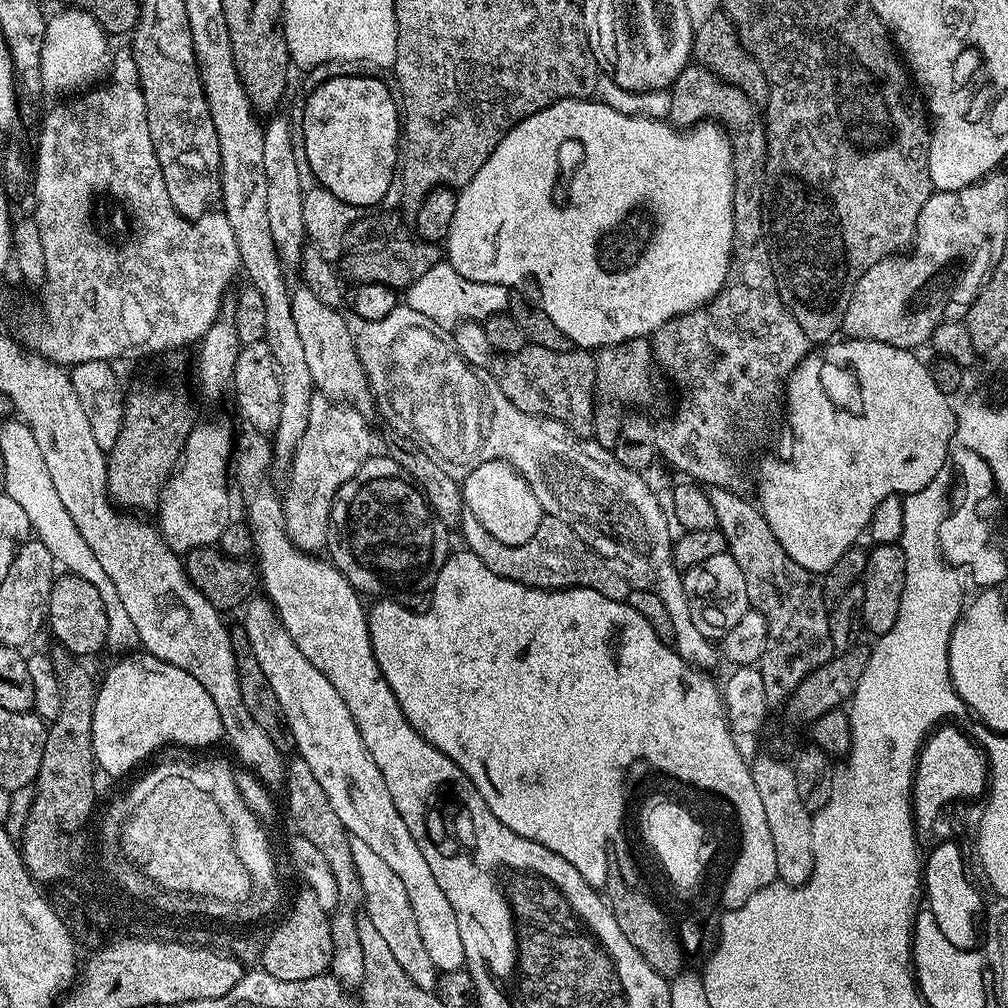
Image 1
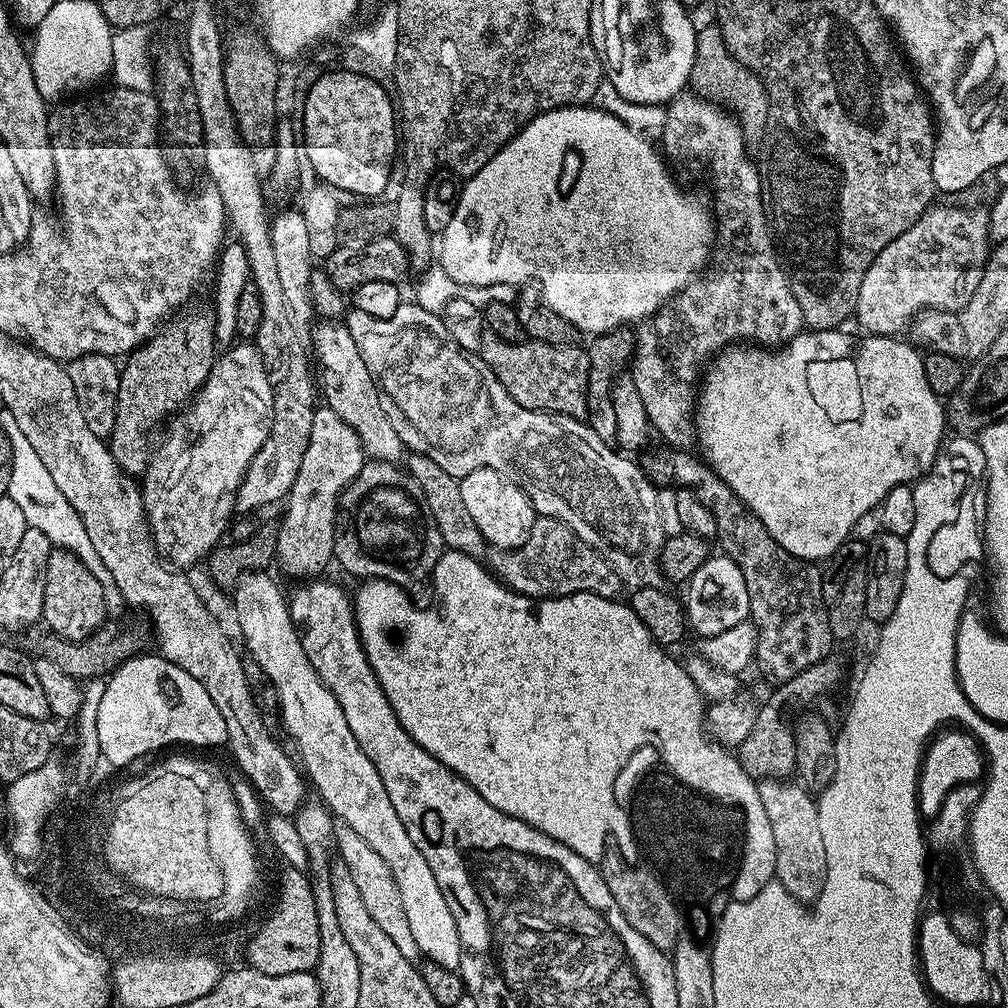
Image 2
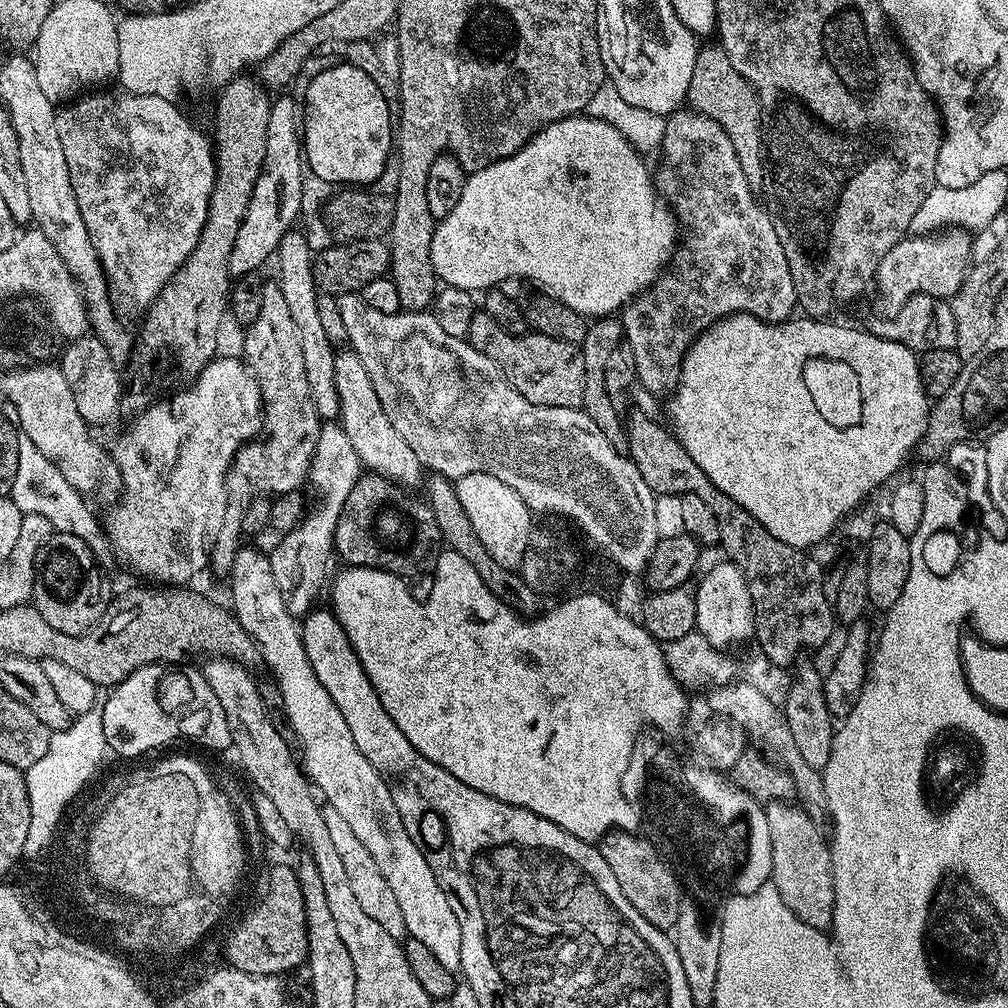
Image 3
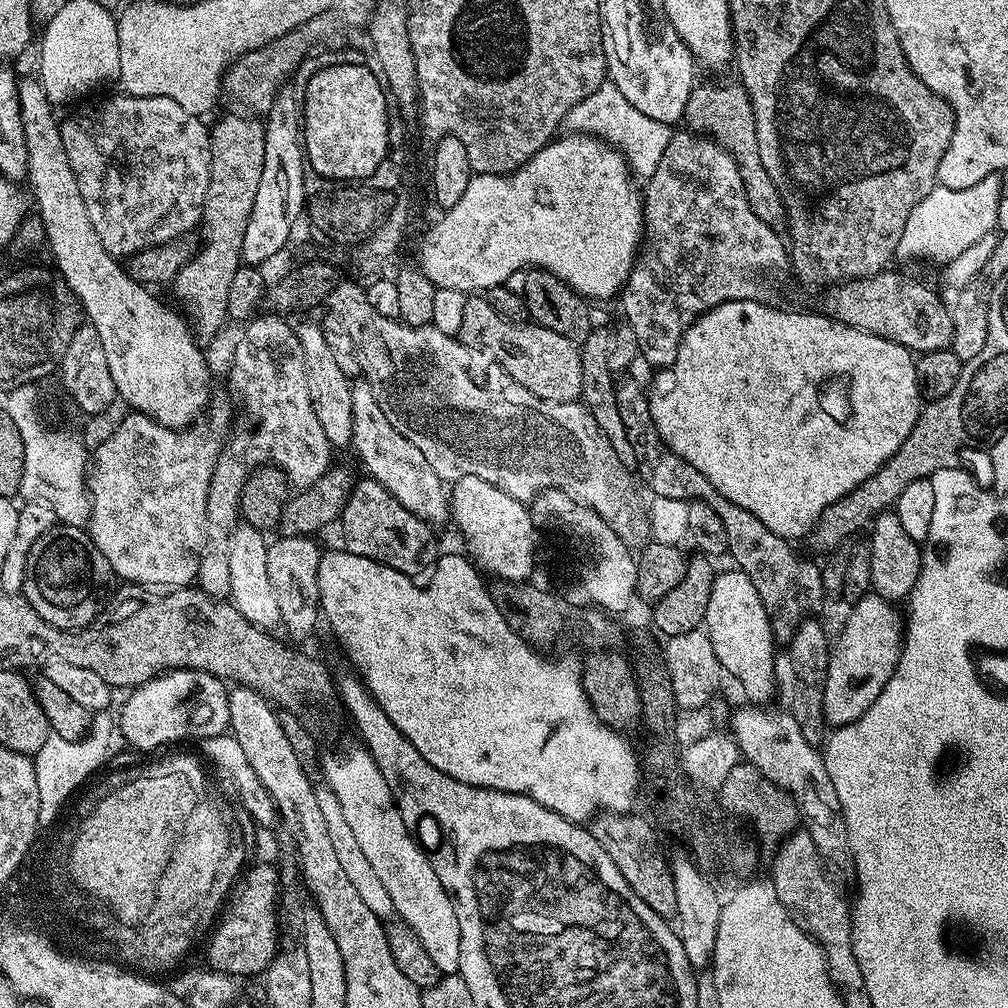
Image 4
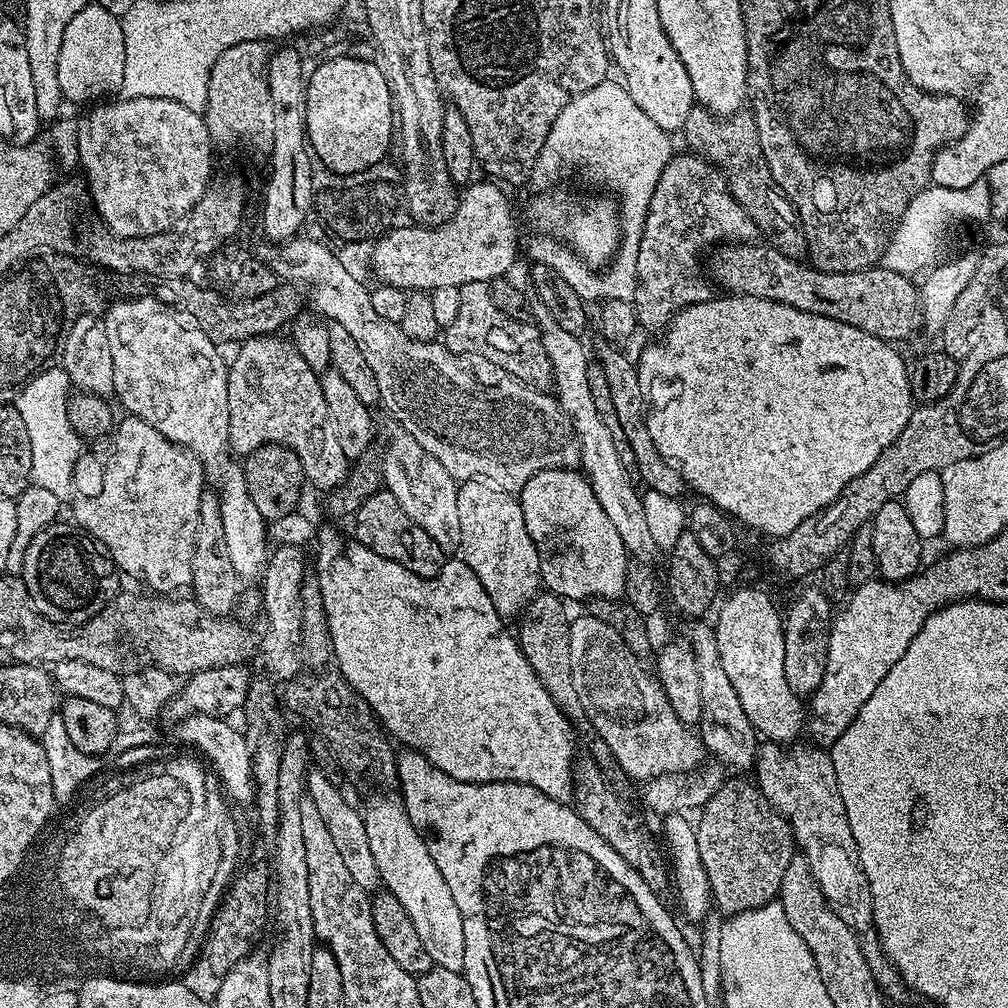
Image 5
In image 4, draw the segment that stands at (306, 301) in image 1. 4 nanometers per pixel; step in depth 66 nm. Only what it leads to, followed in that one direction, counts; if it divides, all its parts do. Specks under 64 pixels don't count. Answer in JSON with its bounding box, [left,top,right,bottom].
[351,378,450,526]

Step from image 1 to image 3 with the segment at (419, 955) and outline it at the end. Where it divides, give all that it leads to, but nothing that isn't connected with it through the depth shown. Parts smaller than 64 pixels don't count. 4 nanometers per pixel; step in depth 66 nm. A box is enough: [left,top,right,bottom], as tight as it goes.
[323,807,408,942]

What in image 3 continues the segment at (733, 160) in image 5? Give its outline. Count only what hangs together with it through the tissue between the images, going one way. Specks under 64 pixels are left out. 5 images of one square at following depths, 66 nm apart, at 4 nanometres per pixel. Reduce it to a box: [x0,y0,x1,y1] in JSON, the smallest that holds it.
[687,42,766,186]

